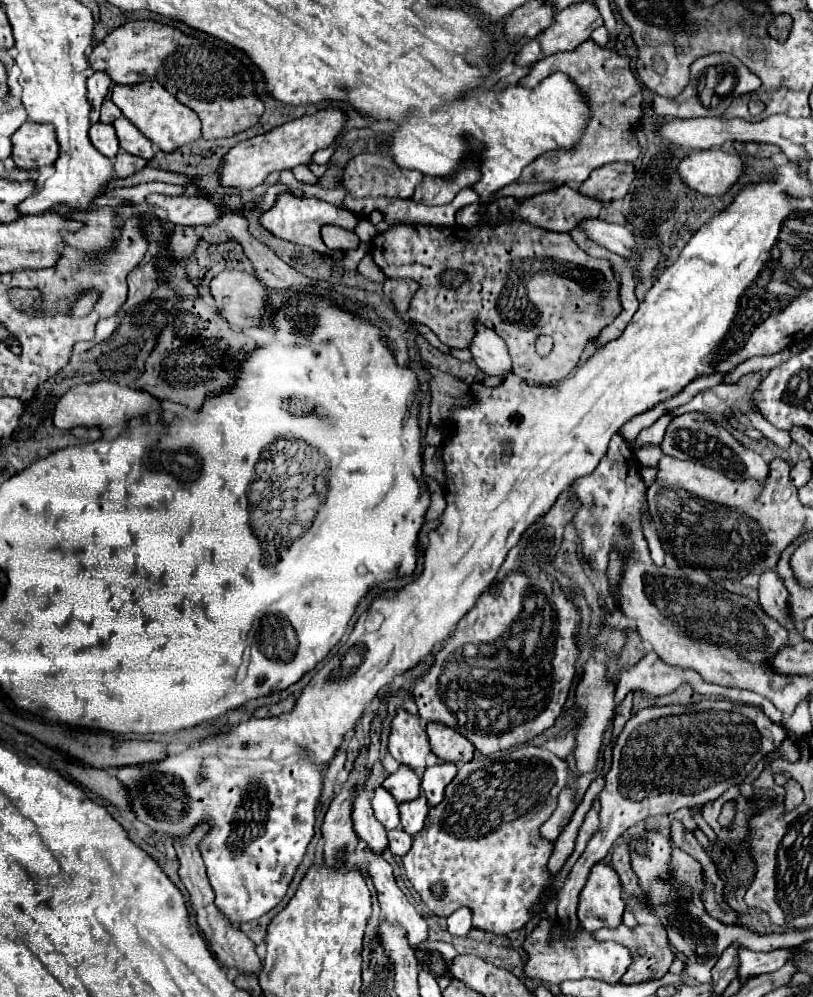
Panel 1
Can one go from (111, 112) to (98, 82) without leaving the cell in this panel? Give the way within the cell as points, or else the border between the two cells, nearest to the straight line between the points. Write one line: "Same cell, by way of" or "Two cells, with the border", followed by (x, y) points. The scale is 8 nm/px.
Two cells, with the border (100, 122), (101, 107), (109, 97)

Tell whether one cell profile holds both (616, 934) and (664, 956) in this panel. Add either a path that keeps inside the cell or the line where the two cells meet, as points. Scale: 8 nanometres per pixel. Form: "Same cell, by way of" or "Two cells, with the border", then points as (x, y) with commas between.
Same cell, by way of (644, 940)

